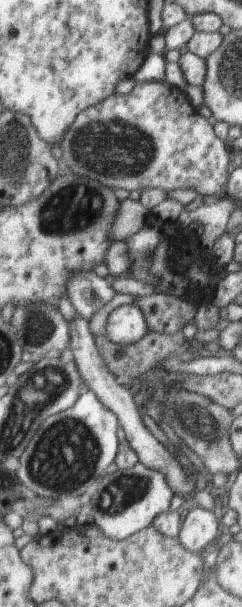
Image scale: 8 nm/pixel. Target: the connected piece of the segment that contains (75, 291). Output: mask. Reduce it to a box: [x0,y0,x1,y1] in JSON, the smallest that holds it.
[66,271,116,322]

